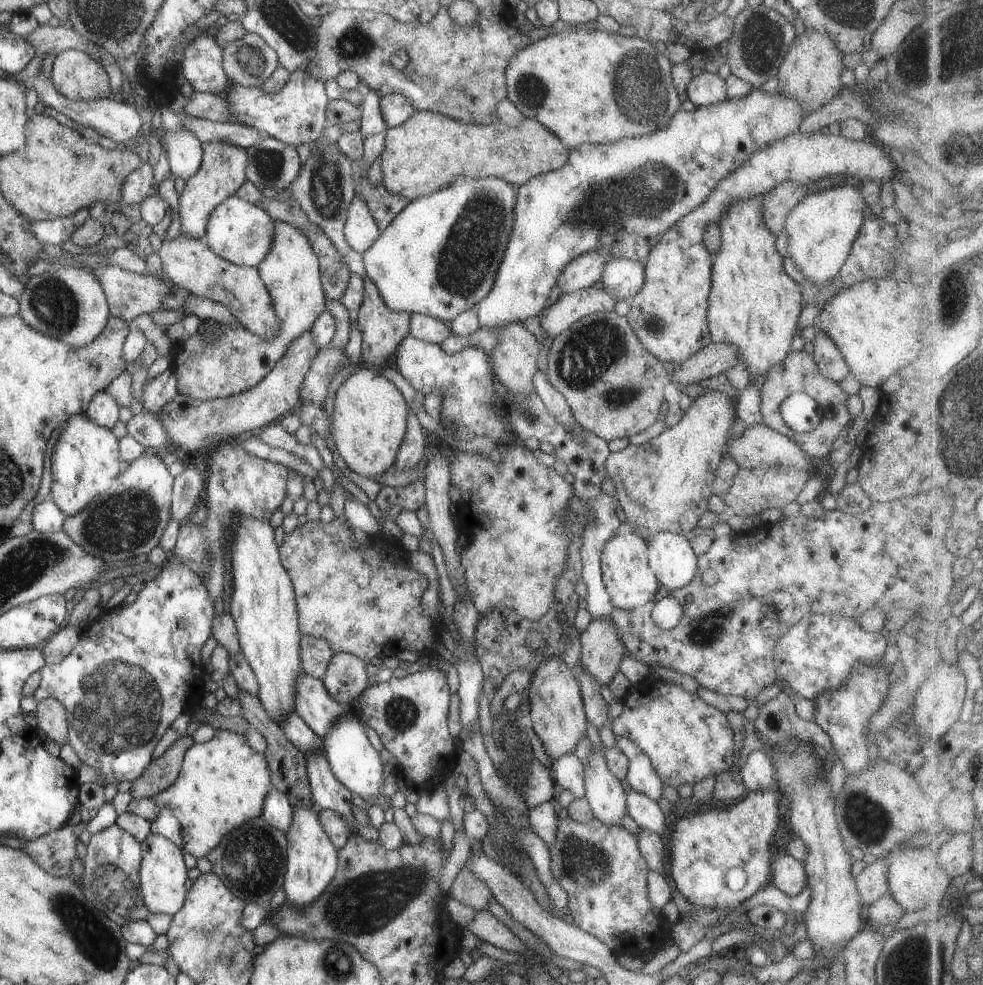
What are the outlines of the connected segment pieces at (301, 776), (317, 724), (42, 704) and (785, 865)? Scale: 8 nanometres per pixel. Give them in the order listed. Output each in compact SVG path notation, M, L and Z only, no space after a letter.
M238 688L238 700L241 702L243 717L251 724L252 729L262 733L264 740L267 742L267 749L264 754L267 760L267 766L270 771L271 786L278 788L288 796L292 806L303 802L306 806L313 806L312 791L309 787L308 769L306 768L306 757L286 738L282 728L278 726L271 718L270 714L264 710L258 696L246 694L242 688Z
M304 670L302 678L298 682L296 690L296 704L294 710L302 720L310 727L310 730L319 736L325 738L338 722L338 718L346 716L347 706L336 702L330 693L326 690L323 681L316 680Z
M45 698L37 704L35 712L39 727L46 736L58 744L66 744L68 740L68 721L66 708L56 698Z
M785 852L773 857L771 873L773 885L786 896L797 896L806 887L805 866Z

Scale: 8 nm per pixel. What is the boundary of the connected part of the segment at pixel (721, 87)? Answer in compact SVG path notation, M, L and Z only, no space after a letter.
M701 68L690 80L687 90L687 100L695 108L710 106L726 100L726 80L718 73L710 73Z

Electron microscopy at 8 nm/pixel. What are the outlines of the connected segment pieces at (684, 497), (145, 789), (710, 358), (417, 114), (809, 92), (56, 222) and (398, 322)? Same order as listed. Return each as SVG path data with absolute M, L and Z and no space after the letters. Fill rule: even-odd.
M706 390L702 396L692 401L677 424L667 427L659 436L642 445L629 444L623 450L610 453L605 468L615 484L619 505L626 514L626 527L642 534L646 540L664 530L682 535L693 532L700 516L709 510L716 470L722 462L724 447L730 438L730 428L737 419L736 408L734 400L726 394Z
M181 735L161 758L152 762L131 782L133 800L149 799L168 788L180 774L186 752L194 744L192 735Z
M712 342L688 360L681 362L680 366L670 373L671 382L677 386L689 387L706 378L727 373L739 362L736 346Z
M415 111L408 120L387 130L384 149L380 154L380 165L386 190L413 201L452 184L458 176L464 178L497 176L519 187L537 174L562 168L568 162L569 154L570 150L564 146L562 140L531 118L520 122L520 126L509 127L500 120L492 124L479 125L454 120L442 113Z
M808 30L792 40L792 46L784 57L778 71L777 91L794 98L802 106L802 114L818 110L838 95L844 84L841 80L844 54L838 50L834 40L822 30Z
M74 215L56 217L50 221L32 221L28 224L28 230L44 245L62 246L70 241L72 234L78 230L74 225Z
M368 276L363 279L363 283L364 302L362 302L362 306L360 306L358 312L355 314L358 321L358 328L362 335L362 348L359 358L362 358L364 364L368 364L368 366L374 366L375 369L382 369L382 364L396 354L400 342L408 336L410 332L410 315L408 312L404 312L404 310L402 312L390 310L384 304L384 300L382 300L376 284Z

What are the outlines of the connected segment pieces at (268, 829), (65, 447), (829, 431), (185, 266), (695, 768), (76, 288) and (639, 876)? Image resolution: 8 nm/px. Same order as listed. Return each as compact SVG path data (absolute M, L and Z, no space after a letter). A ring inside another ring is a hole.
M256 816L256 818L248 820L246 824L232 828L226 836L222 836L218 846L212 848L205 856L212 865L211 872L216 874L232 890L234 896L243 900L245 904L254 902L258 906L268 907L274 893L278 892L284 884L287 866L287 843L287 836L284 832L270 826L261 816Z
M85 413L74 414L64 423L51 456L52 484L49 498L66 516L74 516L84 510L94 496L110 488L114 478L118 478L121 461L119 438L111 429L92 422Z
M803 349L801 351L791 350L788 356L784 358L784 362L776 364L774 368L770 368L770 372L766 374L763 386L761 388L761 413L764 418L763 424L787 436L790 440L794 440L800 450L804 450L806 454L817 462L828 459L830 452L833 450L832 444L838 438L841 430L851 425L852 416L846 407L846 400L848 394L842 390L839 383L824 378L818 370L818 364L814 360L813 355L806 353ZM794 392L803 392L808 394L816 400L819 408L823 411L822 420L820 424L810 430L810 432L794 432L782 418L781 405L784 400L794 394Z
M182 234L174 239L164 240L159 249L164 274L179 290L184 288L190 294L224 304L248 332L260 338L274 338L280 332L274 304L266 286L260 278L257 267L240 266L220 258L204 239L186 238Z
M644 678L641 682L634 683L622 699L624 710L618 718L611 721L611 727L615 736L630 738L650 758L656 774L660 776L665 787L682 786L682 784L694 785L696 782L708 778L708 776L720 776L725 770L731 769L734 756L734 732L732 725L728 722L726 714L718 708L706 703L698 694L686 692L678 684L666 680L659 688L654 688L654 679Z
M57 266L31 276L18 299L19 314L26 324L74 348L90 344L104 330L110 314L104 288L92 274L91 268Z
M569 816L557 821L555 841L548 846L550 868L562 889L568 894L568 908L573 924L598 938L614 951L614 956L638 956L645 958L653 952L652 940L663 918L662 912L654 912L648 895L649 864L638 848L638 840L622 825L604 824L598 818L586 823L572 820Z

